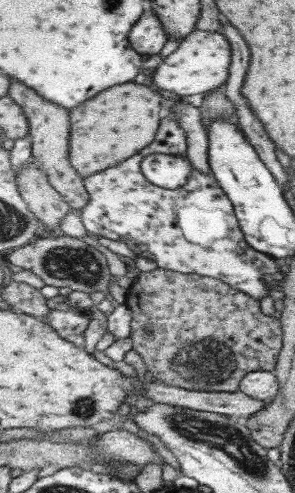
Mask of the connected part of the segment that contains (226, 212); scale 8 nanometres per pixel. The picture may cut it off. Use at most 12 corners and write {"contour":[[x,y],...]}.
{"contour":[[163,116],[151,145],[84,180],[85,228],[160,269],[269,297],[275,258],[194,167],[179,189],[148,155],[187,156]]}

